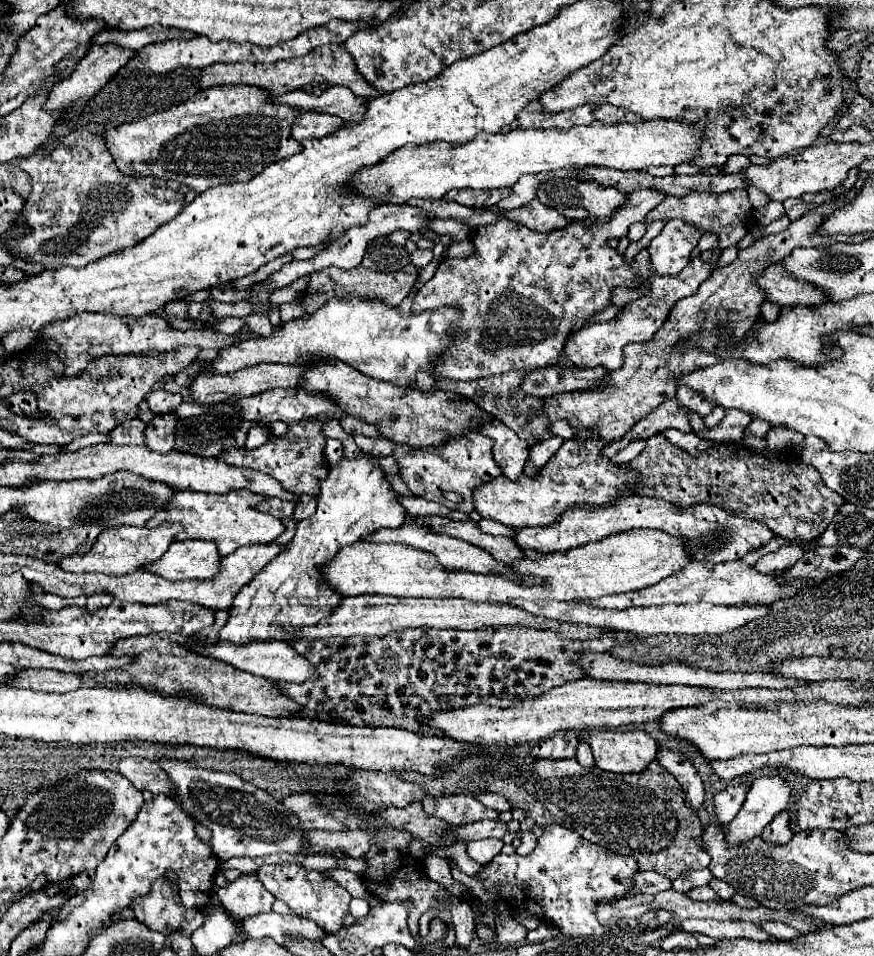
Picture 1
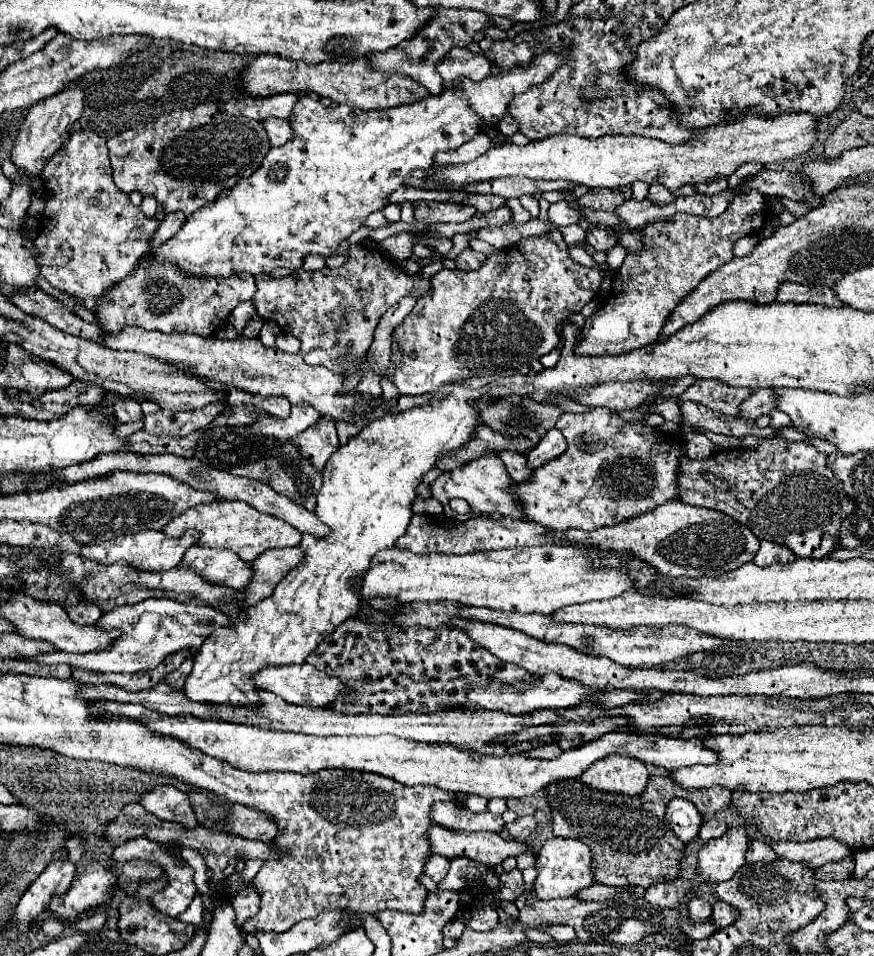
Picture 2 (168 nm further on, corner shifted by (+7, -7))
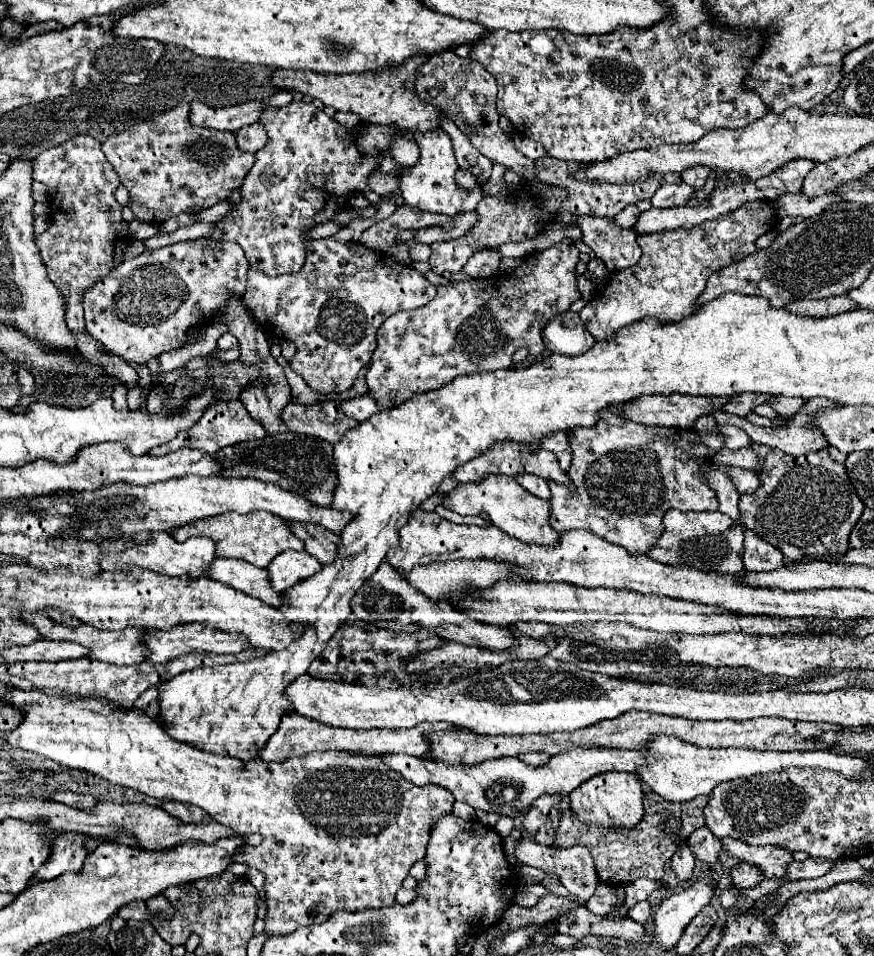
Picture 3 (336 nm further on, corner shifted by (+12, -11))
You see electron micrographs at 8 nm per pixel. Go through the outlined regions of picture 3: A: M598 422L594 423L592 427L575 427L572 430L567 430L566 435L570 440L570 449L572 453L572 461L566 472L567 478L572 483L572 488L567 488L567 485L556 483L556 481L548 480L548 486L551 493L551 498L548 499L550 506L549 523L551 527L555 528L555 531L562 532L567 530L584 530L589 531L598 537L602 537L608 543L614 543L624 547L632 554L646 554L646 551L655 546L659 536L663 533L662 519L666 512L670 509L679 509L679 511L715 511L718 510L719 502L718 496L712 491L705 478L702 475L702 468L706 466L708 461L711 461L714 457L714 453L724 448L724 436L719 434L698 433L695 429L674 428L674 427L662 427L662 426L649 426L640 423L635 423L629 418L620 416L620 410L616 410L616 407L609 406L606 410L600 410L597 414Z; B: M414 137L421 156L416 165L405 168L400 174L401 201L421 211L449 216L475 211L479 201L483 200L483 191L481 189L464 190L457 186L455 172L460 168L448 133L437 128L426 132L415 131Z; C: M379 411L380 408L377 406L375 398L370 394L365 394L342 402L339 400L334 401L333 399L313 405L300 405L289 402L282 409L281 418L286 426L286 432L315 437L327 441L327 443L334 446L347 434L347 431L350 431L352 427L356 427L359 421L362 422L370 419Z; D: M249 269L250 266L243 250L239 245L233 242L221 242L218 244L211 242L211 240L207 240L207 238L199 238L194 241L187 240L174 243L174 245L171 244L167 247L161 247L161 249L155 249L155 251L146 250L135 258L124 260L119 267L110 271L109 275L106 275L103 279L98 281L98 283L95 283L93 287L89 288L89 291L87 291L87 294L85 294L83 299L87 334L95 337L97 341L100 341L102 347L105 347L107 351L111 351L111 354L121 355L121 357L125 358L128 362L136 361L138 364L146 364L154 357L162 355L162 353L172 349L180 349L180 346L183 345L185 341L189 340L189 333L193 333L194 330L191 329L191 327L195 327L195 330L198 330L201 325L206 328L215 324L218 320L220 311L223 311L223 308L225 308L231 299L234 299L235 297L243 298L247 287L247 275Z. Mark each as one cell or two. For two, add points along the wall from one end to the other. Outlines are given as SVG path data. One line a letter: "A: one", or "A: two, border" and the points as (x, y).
A: one
B: one
C: two, border (340, 402), (340, 408), (347, 415), (358, 421)
D: one

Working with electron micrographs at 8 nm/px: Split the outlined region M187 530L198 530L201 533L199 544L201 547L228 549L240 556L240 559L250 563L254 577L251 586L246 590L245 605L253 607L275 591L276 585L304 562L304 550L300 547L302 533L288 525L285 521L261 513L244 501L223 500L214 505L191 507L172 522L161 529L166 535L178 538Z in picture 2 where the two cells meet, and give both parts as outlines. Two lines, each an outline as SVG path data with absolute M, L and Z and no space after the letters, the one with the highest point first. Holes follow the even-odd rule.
M223 500L215 502L214 505L191 507L191 510L176 516L168 526L161 529L166 535L175 538L184 535L187 530L200 531L201 547L232 550L240 559L250 564L265 551L300 546L302 539L302 533L292 525L268 513L261 513L248 503L238 500Z
M300 546L271 549L260 554L251 565L254 577L251 586L246 590L245 605L253 607L275 591L276 585L292 571L304 562L304 550Z

